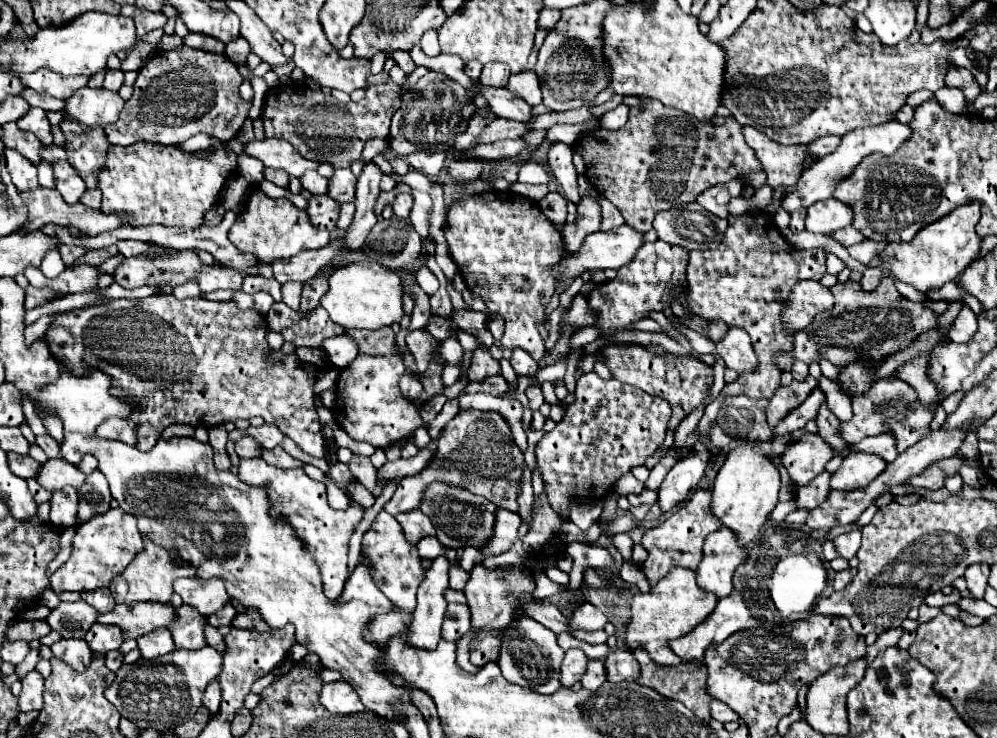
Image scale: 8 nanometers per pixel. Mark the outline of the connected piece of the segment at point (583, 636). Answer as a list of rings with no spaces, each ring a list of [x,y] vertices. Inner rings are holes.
[[[577,632],[573,634],[575,638],[583,640],[583,642],[589,642],[589,644],[601,644],[601,642],[607,642],[607,634],[605,632]]]

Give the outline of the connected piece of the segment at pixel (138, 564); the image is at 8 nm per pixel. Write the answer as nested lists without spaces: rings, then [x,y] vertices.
[[[145,538],[145,550],[131,562],[131,566],[127,566],[123,574],[119,574],[119,580],[111,582],[111,594],[115,602],[121,602],[121,604],[169,602],[173,596],[173,580],[179,576],[195,576],[195,570],[173,566],[169,552],[153,544],[149,538]]]

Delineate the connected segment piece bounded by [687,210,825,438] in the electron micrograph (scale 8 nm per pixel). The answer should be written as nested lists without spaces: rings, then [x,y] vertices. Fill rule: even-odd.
[[[749,210],[741,216],[731,214],[727,222],[729,228],[717,250],[711,250],[707,254],[699,254],[699,250],[691,252],[691,260],[687,266],[687,302],[689,308],[705,320],[723,320],[727,322],[727,326],[739,326],[747,330],[753,340],[759,366],[751,370],[751,374],[741,374],[733,384],[725,384],[719,398],[705,408],[705,414],[695,430],[697,434],[703,434],[703,438],[709,438],[709,430],[717,422],[719,406],[725,398],[741,394],[749,398],[771,398],[775,394],[775,390],[779,388],[781,370],[773,360],[775,356],[783,354],[783,350],[791,350],[793,338],[793,332],[789,332],[781,320],[785,300],[799,280],[821,280],[825,274],[825,250],[793,248],[781,236],[767,212]]]

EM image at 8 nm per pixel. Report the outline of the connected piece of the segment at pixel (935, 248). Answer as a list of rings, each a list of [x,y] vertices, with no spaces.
[[[969,202],[967,206],[959,206],[951,214],[945,214],[939,222],[919,230],[911,242],[887,244],[881,254],[883,266],[879,266],[879,270],[893,272],[901,282],[911,284],[921,292],[941,288],[945,282],[955,280],[981,252],[981,238],[975,232],[975,224],[979,222],[979,208],[979,202]]]

